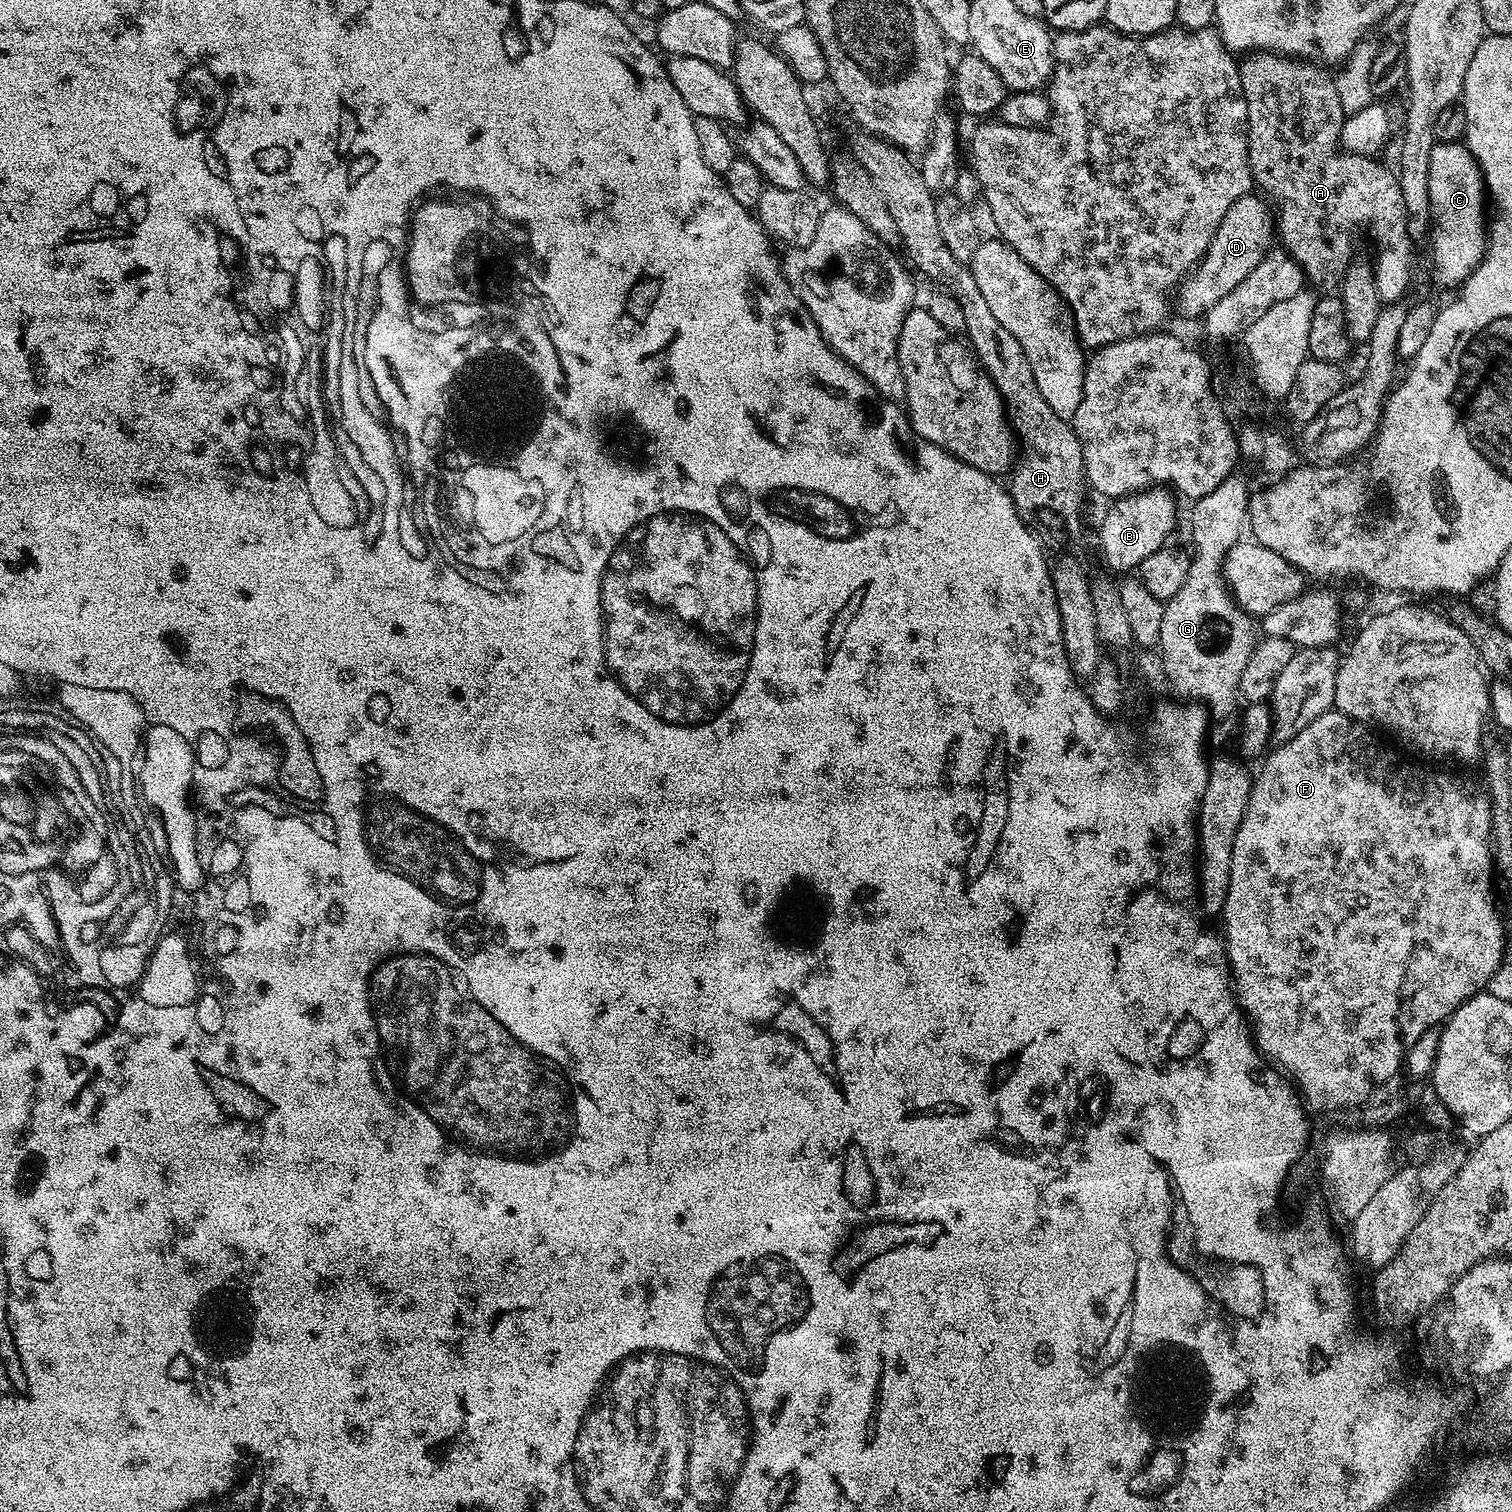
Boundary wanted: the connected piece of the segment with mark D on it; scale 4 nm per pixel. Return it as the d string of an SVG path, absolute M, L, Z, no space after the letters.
M1251 192L1234 202L1216 227L1211 244L1198 262L1195 274L1179 287L1181 312L1188 318L1203 317L1215 302L1230 294L1258 266L1258 262L1267 255L1273 236L1274 220L1269 205L1261 195Z

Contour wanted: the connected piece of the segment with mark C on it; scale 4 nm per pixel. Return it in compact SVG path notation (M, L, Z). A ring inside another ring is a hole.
M1462 142L1433 143L1428 170L1428 202L1430 241L1432 240L1432 276L1440 284L1459 286L1472 275L1486 251L1486 220L1484 224L1486 189L1484 175L1470 150Z

